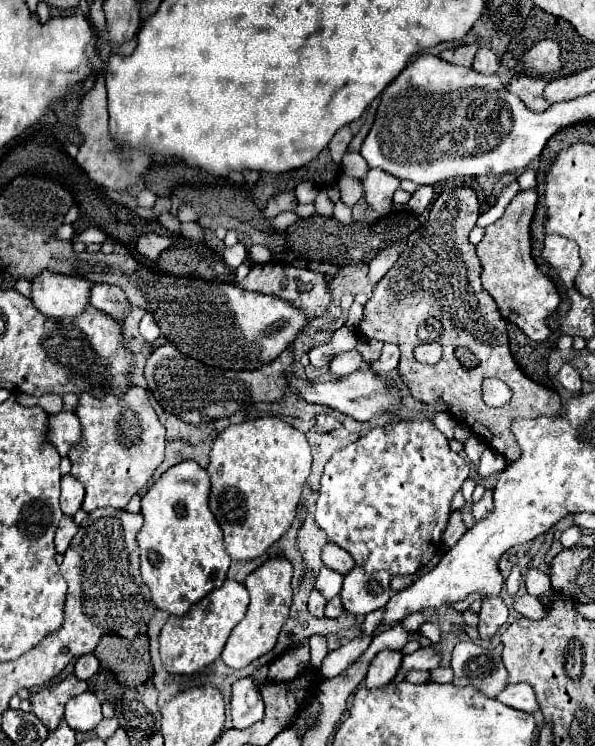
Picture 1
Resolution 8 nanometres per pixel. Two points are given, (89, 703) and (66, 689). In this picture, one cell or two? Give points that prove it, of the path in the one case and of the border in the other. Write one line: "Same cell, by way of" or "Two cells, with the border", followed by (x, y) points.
Two cells, with the border (64, 719), (64, 711), (67, 702), (71, 701), (71, 698), (74, 698), (75, 696), (80, 696), (81, 694), (83, 694), (83, 692), (88, 691)

